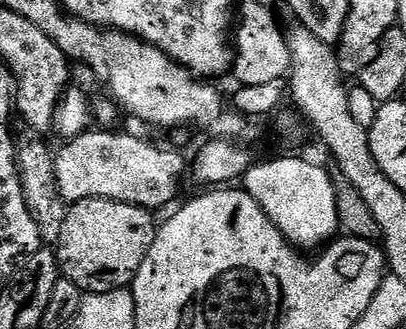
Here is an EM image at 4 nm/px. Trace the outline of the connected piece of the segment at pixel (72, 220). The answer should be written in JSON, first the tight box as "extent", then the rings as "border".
{"extent":[54,200,158,294],"border":[[[80,200],[69,207],[66,222],[62,222],[62,234],[55,241],[54,259],[58,265],[61,277],[74,282],[85,294],[98,292],[119,292],[127,289],[132,279],[138,274],[142,262],[150,254],[150,246],[156,237],[158,220],[146,208],[139,208],[133,204],[123,204],[117,200]]]}

